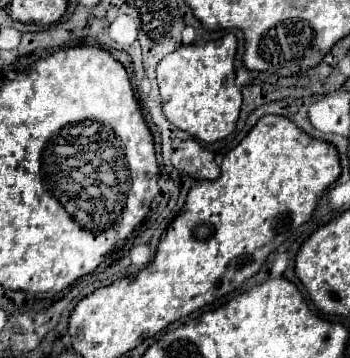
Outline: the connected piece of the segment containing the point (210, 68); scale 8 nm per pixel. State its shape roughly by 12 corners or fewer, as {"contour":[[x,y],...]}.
{"contour":[[234,34],[156,68],[168,122],[206,144],[236,128]]}

